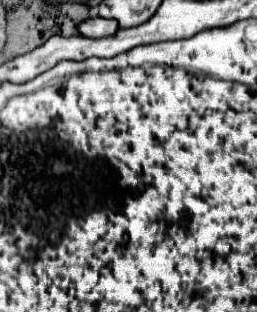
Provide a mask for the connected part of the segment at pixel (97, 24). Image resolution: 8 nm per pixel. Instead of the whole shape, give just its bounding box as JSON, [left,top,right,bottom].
[79,16,119,38]

